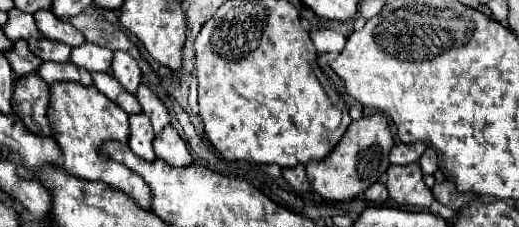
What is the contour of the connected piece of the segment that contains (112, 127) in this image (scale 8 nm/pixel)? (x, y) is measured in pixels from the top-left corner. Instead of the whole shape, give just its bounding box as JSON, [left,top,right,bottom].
[48,82,150,210]

